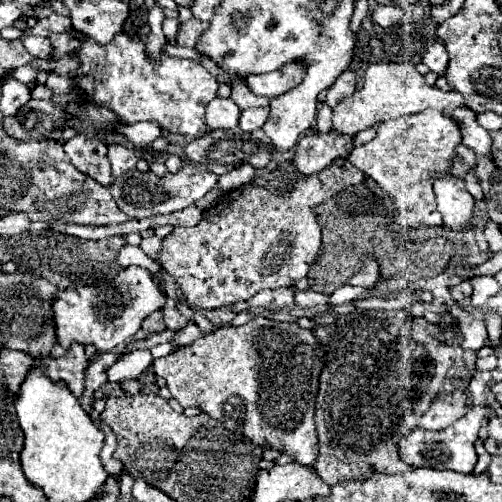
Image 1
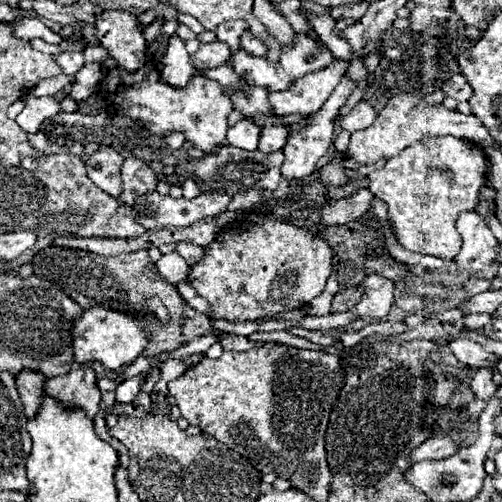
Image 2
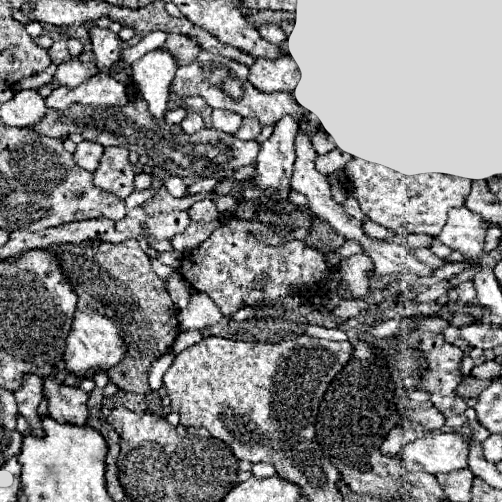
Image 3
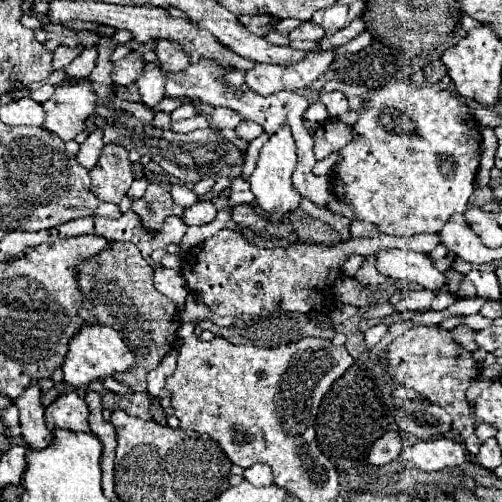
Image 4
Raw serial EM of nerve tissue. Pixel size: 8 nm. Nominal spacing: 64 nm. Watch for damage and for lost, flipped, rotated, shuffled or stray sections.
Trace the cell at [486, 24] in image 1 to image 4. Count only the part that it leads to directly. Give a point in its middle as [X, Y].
[477, 65]

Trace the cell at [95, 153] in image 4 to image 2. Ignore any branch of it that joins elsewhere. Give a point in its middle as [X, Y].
[104, 168]

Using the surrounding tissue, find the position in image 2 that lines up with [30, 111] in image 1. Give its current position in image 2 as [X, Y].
[50, 123]

